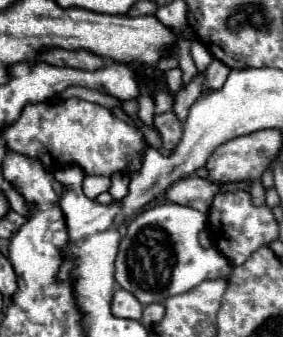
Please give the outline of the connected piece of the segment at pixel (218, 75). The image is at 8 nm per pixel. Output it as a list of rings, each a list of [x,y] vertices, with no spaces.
[[[214,59],[206,71],[206,91],[210,91],[210,87],[222,87],[228,71],[230,69],[224,63],[218,63],[218,59]]]

